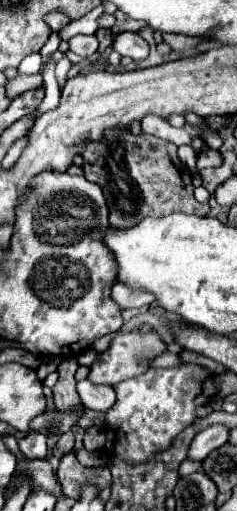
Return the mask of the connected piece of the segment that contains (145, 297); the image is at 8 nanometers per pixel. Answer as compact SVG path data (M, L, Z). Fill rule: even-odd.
M116 283L112 287L112 297L114 301L122 307L122 309L128 309L128 307L144 307L144 305L150 305L154 301L154 295L150 291L142 291L142 289L130 289L126 287L126 283Z

